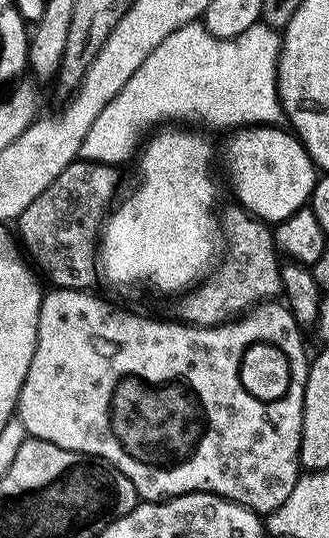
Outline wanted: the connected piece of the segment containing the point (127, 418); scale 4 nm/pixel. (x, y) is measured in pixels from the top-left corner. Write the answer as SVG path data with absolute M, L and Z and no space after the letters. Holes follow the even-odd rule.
M54 287L54 288L53 288L53 289L50 289L50 290L47 290L47 291L46 291L46 292L45 292L45 294L43 294L43 297L42 297L42 304L41 304L41 305L40 305L40 317L39 317L39 318L38 318L38 336L37 336L37 337L36 337L36 349L35 349L35 350L34 350L34 356L33 356L33 357L32 357L32 365L28 365L28 373L27 373L27 374L26 374L26 376L25 376L25 377L24 377L24 385L23 385L23 386L22 386L22 388L21 388L21 389L20 389L20 393L19 393L19 394L18 394L18 406L17 406L17 408L16 408L16 417L17 417L17 419L18 419L18 420L19 420L19 421L21 421L21 422L22 422L22 424L23 424L23 425L24 425L24 429L25 429L25 430L26 430L26 433L27 433L27 436L29 436L29 438L31 438L31 439L43 439L43 440L44 440L44 441L48 441L48 442L49 442L49 443L51 443L51 444L52 444L52 445L60 445L60 449L72 449L72 450L73 450L73 451L79 451L79 452L80 452L80 453L84 453L84 454L85 454L85 455L94 455L94 456L95 456L95 457L97 457L97 458L98 458L98 459L102 459L102 460L104 460L104 461L105 461L105 463L111 463L111 465L113 465L113 467L115 467L115 468L116 468L116 469L120 469L120 473L124 473L124 477L128 477L128 481L132 481L132 485L136 485L136 493L137 493L137 494L138 494L138 497L139 497L139 500L142 500L142 501L165 501L165 500L168 500L168 499L175 499L175 497L176 497L176 496L178 496L178 495L187 495L187 494L188 494L188 493L196 493L196 492L197 492L197 491L203 491L203 492L204 492L204 493L208 493L208 494L209 494L209 495L219 495L219 496L220 496L220 498L221 498L221 499L230 499L230 500L232 500L232 502L234 502L234 503L239 503L239 504L240 504L240 505L244 505L244 506L245 506L245 507L247 507L247 508L248 508L248 509L252 509L252 510L253 510L253 511L257 511L257 512L258 512L258 514L259 514L259 515L261 515L261 516L263 516L263 517L265 517L265 516L267 516L267 515L269 515L269 514L270 514L270 512L272 512L272 511L275 511L275 510L276 510L276 509L280 509L280 505L284 505L284 501L288 501L288 493L292 493L292 489L293 489L293 488L294 488L294 486L295 486L295 485L296 485L296 481L297 481L297 480L298 480L298 476L299 476L299 474L300 474L300 464L299 464L299 461L298 461L298 458L299 458L299 457L300 457L300 441L301 441L301 440L302 440L302 418L303 418L303 417L304 417L304 389L305 389L305 388L306 388L306 378L307 378L307 377L308 377L308 373L309 373L309 372L310 372L310 364L309 364L309 362L308 362L308 354L307 354L307 355L306 355L306 343L305 343L305 341L304 341L304 340L302 340L302 335L304 335L304 331L303 331L303 328L301 328L301 327L299 327L299 325L298 325L298 322L297 322L297 321L296 321L296 317L292 317L292 313L291 313L291 312L290 312L290 308L289 308L289 307L287 307L287 306L286 306L286 304L285 304L285 302L282 302L282 301L267 301L267 302L264 302L264 303L259 303L259 304L258 304L258 306L257 306L257 307L253 307L253 309L251 309L251 311L247 311L247 312L246 312L246 314L245 314L245 315L243 315L243 316L241 316L241 317L239 317L239 318L237 318L237 319L233 319L233 320L232 320L232 322L230 322L230 323L221 323L221 325L219 325L219 326L218 326L218 327L192 327L192 326L190 326L190 324L188 324L188 323L183 323L183 322L181 322L181 321L173 321L173 322L174 322L174 323L164 323L164 322L163 322L163 321L162 321L162 320L160 320L160 319L145 319L145 317L144 317L144 316L142 316L142 315L129 315L129 313L128 313L128 312L126 312L126 311L113 311L113 309L112 309L112 308L110 308L110 307L109 307L109 305L108 305L108 304L106 304L106 303L105 303L105 301L104 301L104 300L102 300L102 299L97 299L97 297L96 297L96 296L94 296L94 295L90 295L90 294L94 294L94 293L91 293L91 292L90 292L90 291L89 291L89 290L84 290L84 291L77 291L77 290L76 290L76 289L68 289L68 288L67 288L67 287ZM253 347L275 347L275 349L276 349L276 350L278 350L278 351L279 351L279 353L280 353L280 354L282 354L282 355L283 355L283 357L284 357L284 358L286 358L286 363L287 363L287 367L286 367L286 375L278 375L278 376L276 376L276 377L275 377L275 379L273 379L273 377L272 377L272 376L270 376L270 375L266 375L266 376L264 376L264 377L263 377L263 379L261 379L261 377L260 377L260 376L258 376L258 375L254 375L254 376L252 376L252 377L251 377L251 379L250 379L250 383L251 383L251 385L252 385L252 386L254 386L254 387L258 387L258 386L260 386L260 385L261 385L261 383L263 383L263 385L264 385L264 386L266 386L266 387L270 387L270 386L272 386L272 385L273 385L273 383L274 383L274 391L265 391L265 389L264 389L264 388L262 388L262 387L258 387L258 388L256 388L256 389L255 389L255 391L249 391L249 389L248 389L248 388L246 388L246 383L245 383L245 381L244 381L244 380L242 380L242 362L244 362L244 361L245 361L245 359L246 359L246 354L248 354L248 353L249 353L249 351L250 351L250 350L252 350L252 349L253 349Z

